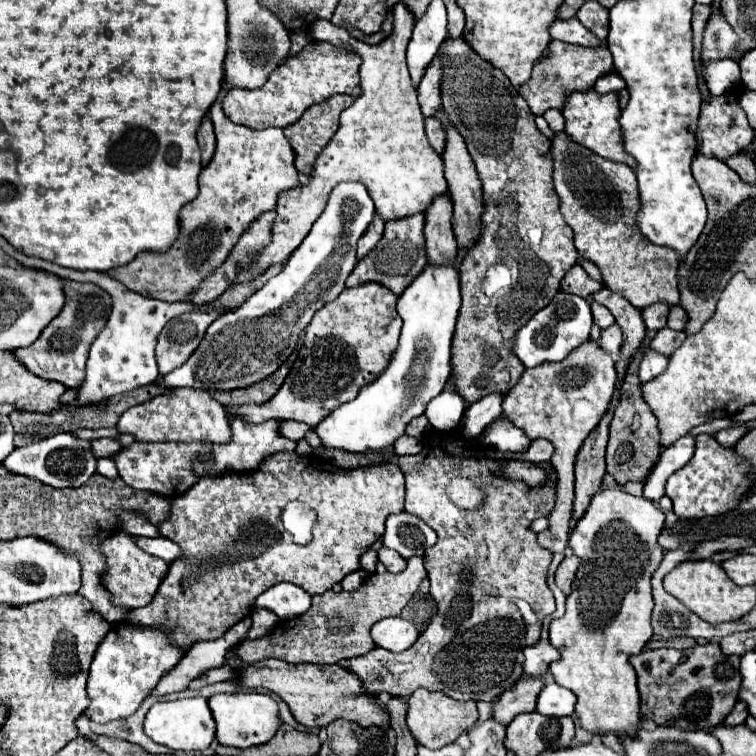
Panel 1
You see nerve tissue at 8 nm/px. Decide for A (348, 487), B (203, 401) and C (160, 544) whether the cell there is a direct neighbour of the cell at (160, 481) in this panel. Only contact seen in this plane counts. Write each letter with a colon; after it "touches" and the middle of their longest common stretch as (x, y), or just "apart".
A: touches (186, 490)
B: touches (174, 441)
C: apart

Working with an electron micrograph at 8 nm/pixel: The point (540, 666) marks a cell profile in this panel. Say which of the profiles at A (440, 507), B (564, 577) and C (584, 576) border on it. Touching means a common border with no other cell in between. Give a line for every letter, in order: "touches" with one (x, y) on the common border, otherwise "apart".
A: touches (524, 654)
B: apart
C: touches (557, 650)

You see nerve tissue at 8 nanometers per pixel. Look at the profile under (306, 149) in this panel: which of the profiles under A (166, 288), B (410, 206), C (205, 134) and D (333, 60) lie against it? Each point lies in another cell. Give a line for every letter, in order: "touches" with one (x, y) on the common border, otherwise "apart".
A: touches (291, 148)
B: touches (332, 136)
C: apart
D: touches (318, 102)

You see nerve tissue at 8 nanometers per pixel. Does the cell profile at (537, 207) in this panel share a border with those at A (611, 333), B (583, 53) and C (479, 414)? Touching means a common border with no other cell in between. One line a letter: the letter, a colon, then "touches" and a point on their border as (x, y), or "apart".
A: apart
B: touches (526, 101)
C: touches (486, 396)

